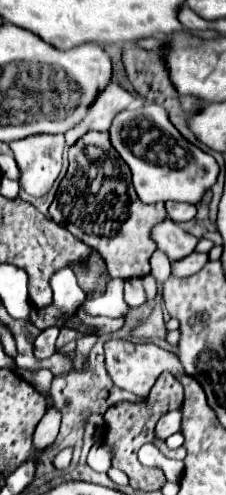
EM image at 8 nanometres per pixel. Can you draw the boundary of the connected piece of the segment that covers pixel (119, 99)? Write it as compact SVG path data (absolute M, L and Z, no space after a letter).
M110 82L104 92L98 94L96 102L92 104L92 108L88 110L86 118L76 124L72 130L66 132L66 142L68 146L72 146L84 132L90 132L90 130L100 130L100 132L106 132L112 124L112 118L122 112L124 108L128 108L128 104L132 102L132 96L130 92L126 92L122 86L118 86L116 82Z

